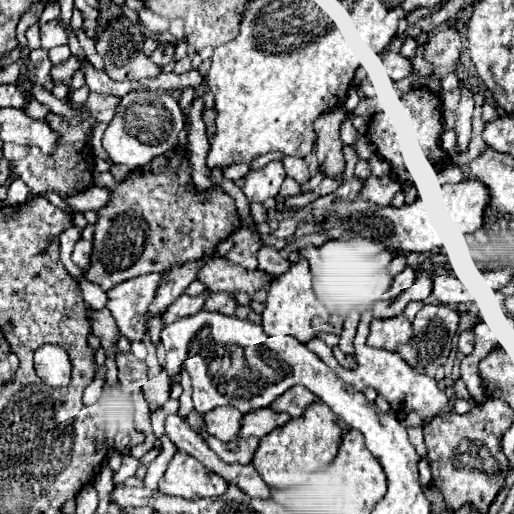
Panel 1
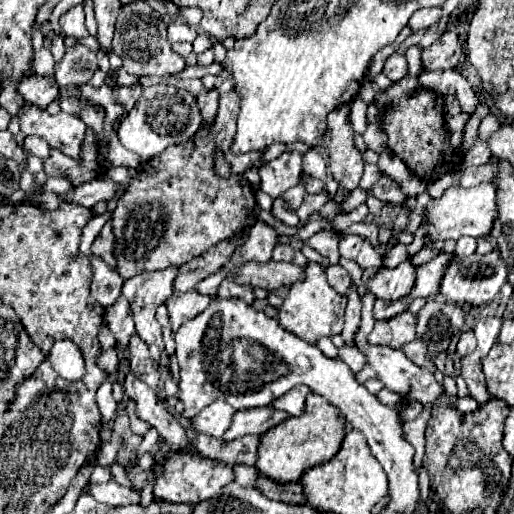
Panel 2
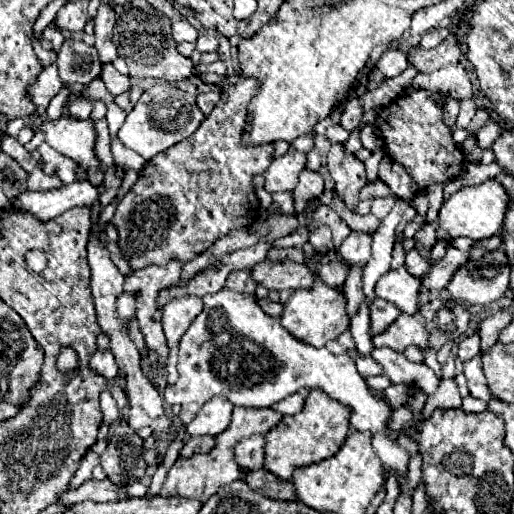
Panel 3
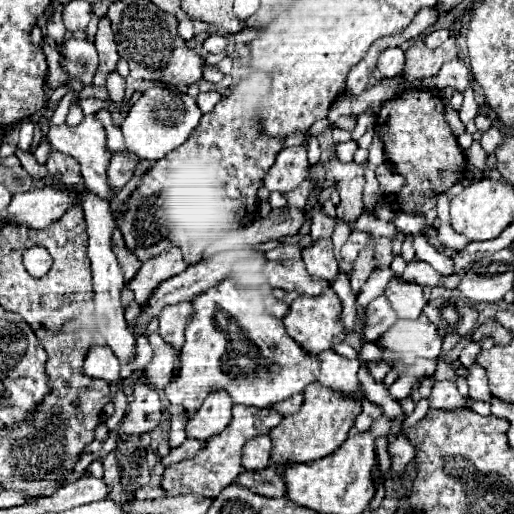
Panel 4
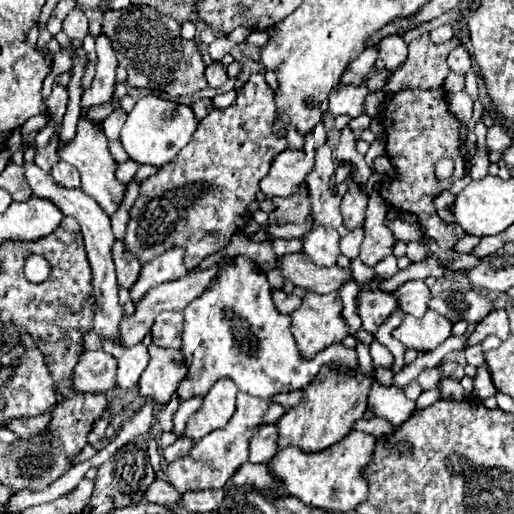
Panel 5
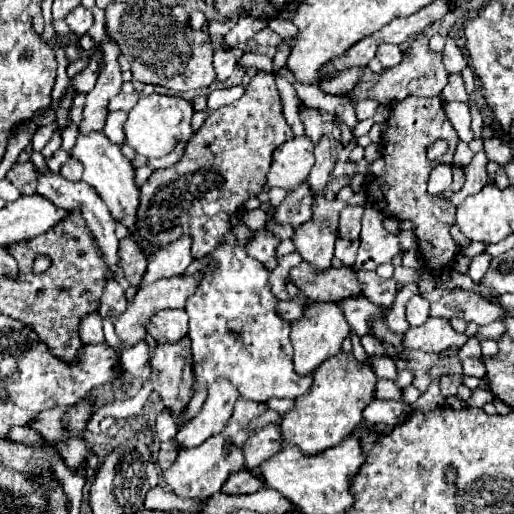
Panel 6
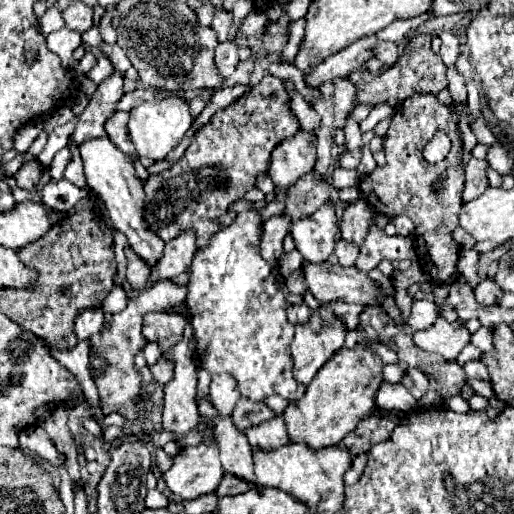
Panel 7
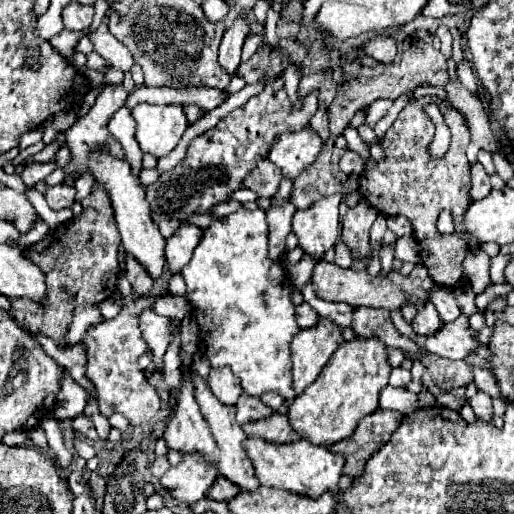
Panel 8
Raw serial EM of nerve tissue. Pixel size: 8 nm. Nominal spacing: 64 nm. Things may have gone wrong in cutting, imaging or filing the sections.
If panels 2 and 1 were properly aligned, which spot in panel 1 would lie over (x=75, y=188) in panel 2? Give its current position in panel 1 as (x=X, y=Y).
(x=57, y=196)

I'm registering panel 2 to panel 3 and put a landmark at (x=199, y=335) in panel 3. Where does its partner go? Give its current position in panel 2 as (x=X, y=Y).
(x=199, y=335)

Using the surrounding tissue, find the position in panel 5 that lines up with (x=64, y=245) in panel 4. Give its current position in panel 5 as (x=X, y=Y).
(x=61, y=251)

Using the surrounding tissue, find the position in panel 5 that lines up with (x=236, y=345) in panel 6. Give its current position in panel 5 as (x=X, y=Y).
(x=239, y=339)

